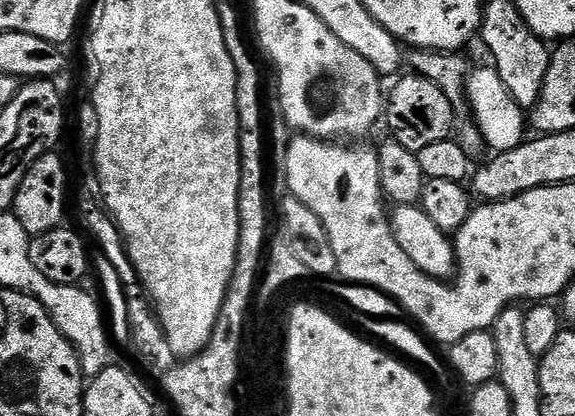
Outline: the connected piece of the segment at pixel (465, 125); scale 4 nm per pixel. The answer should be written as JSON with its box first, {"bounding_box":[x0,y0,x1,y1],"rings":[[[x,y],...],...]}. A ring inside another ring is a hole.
{"bounding_box":[404,48,526,153],"rings":[[[410,48],[404,56],[405,63],[410,64],[411,73],[423,76],[444,90],[448,102],[454,107],[456,121],[456,136],[463,148],[475,150],[482,144],[482,136],[495,153],[510,151],[521,144],[525,139],[524,126],[526,127],[525,111],[512,98],[505,82],[500,78],[492,66],[480,68],[470,75],[470,64],[462,54],[449,52],[433,52],[427,48]],[[466,79],[468,82],[466,84]],[[466,92],[468,101],[466,101]],[[470,106],[478,124],[470,121]]]}

